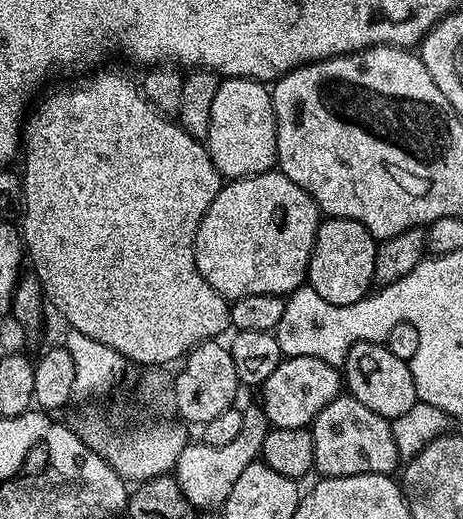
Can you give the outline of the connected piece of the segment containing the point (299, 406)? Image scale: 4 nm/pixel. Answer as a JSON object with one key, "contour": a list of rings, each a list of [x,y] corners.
{"contour":[[[316,356],[283,357],[282,363],[260,387],[260,405],[273,428],[306,428],[314,418],[343,393],[344,378],[339,367],[324,364]]]}

